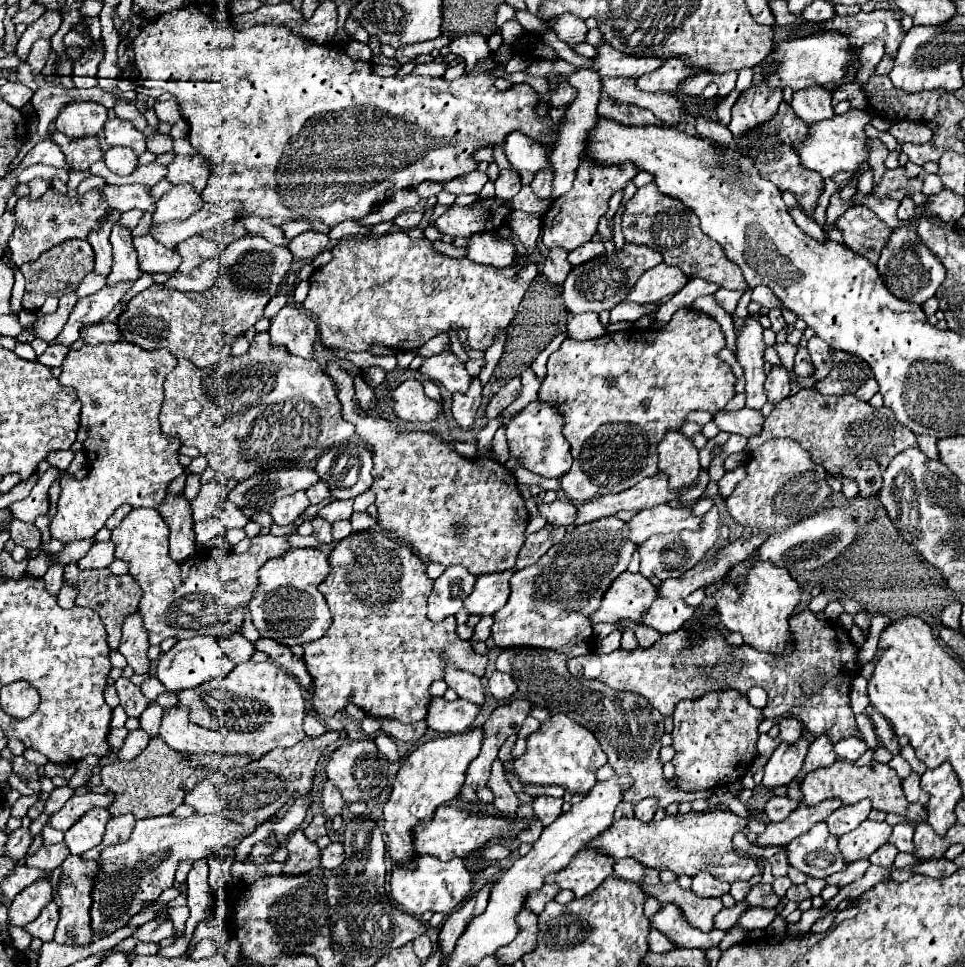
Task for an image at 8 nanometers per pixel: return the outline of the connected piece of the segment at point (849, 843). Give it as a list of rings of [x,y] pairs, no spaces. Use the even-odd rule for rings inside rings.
[[[865,819],[857,829],[839,837],[839,849],[847,861],[869,857],[875,849],[887,843],[891,837],[891,825],[887,821]]]

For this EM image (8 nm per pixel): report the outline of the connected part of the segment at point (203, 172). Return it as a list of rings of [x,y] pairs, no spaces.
[[[175,155],[173,161],[167,165],[169,183],[191,183],[197,193],[201,193],[207,185],[209,171],[203,167],[201,155]]]

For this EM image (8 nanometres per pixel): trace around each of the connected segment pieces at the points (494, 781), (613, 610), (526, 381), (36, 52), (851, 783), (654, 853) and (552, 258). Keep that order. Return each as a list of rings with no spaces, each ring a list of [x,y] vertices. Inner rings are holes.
[[[495,759],[493,763],[493,771],[491,771],[491,779],[487,783],[487,787],[493,789],[495,793],[495,801],[493,805],[507,817],[513,817],[519,807],[521,807],[521,801],[517,797],[517,793],[511,789],[511,785],[507,783],[505,779],[505,769],[503,769],[503,763],[499,759]]]
[[[623,571],[605,591],[601,607],[591,613],[591,621],[613,623],[619,629],[623,629],[623,625],[619,623],[623,617],[641,623],[641,615],[655,601],[655,593],[655,585],[651,585],[651,581],[645,579],[641,573]]]
[[[529,367],[527,371],[521,373],[521,383],[523,383],[523,389],[521,389],[519,397],[513,401],[511,407],[507,407],[507,409],[503,411],[503,423],[507,423],[507,419],[509,419],[511,415],[519,413],[527,403],[531,403],[531,401],[537,399],[537,393],[539,393],[539,385],[541,385],[541,381],[539,381],[539,377],[535,375],[535,371],[531,371],[531,367]]]
[[[39,39],[39,41],[33,43],[27,61],[29,61],[29,65],[31,65],[35,75],[43,75],[45,63],[47,63],[47,57],[49,57],[49,49],[51,49],[49,39]]]
[[[839,759],[829,767],[821,767],[821,769],[807,773],[805,779],[801,781],[801,793],[803,793],[803,803],[807,803],[807,805],[817,805],[829,797],[839,797],[843,803],[849,805],[849,803],[857,803],[857,801],[869,797],[873,801],[873,809],[881,809],[887,813],[899,813],[913,821],[927,821],[925,807],[919,803],[909,803],[905,799],[903,789],[901,789],[901,779],[897,777],[895,769],[891,769],[887,763],[879,763],[879,761],[871,761],[865,767],[857,767],[851,761]]]
[[[715,807],[699,813],[677,813],[673,817],[665,817],[661,821],[649,821],[643,823],[639,819],[619,819],[615,821],[605,833],[595,837],[589,847],[595,847],[615,859],[623,857],[635,857],[647,867],[653,867],[657,871],[669,869],[677,875],[697,875],[699,871],[709,871],[713,877],[719,877],[723,881],[749,881],[759,873],[759,865],[751,857],[739,857],[735,853],[735,847],[731,843],[733,835],[737,831],[743,831],[749,823],[747,817],[739,817],[729,809]]]
[[[551,249],[545,263],[543,263],[543,271],[541,275],[553,283],[553,285],[561,285],[567,277],[567,273],[571,271],[571,265],[567,261],[567,251],[563,249]]]

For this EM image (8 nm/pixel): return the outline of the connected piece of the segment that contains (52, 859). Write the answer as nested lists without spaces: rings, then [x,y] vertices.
[[[57,843],[57,845],[51,845],[51,847],[41,847],[35,855],[27,857],[27,865],[49,873],[49,871],[57,869],[67,855],[69,855],[67,845],[65,843]]]

